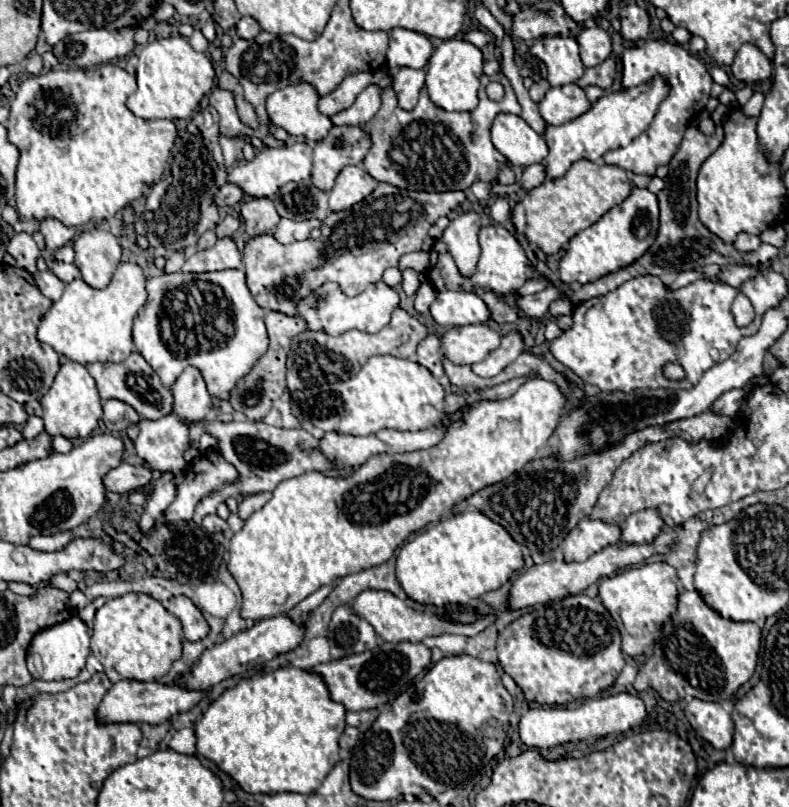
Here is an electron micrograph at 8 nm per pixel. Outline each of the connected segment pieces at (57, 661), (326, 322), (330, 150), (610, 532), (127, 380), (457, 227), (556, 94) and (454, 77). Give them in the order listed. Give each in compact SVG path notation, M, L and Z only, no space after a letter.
M72 617L64 623L58 623L54 627L48 627L40 631L28 649L28 671L34 679L42 681L62 681L62 679L74 679L86 665L86 659L90 655L90 635L88 627L80 617Z
M384 281L370 283L360 295L346 297L336 283L324 283L316 291L312 291L306 299L298 303L298 315L306 319L308 329L312 331L326 331L328 335L340 335L350 329L358 329L364 333L378 333L382 327L390 323L392 311L398 307L398 293L388 287Z
M332 127L328 137L318 141L314 147L314 169L312 183L330 191L338 173L346 165L362 163L364 155L370 149L370 137L360 127Z
M582 519L560 543L560 551L564 559L568 561L584 561L596 551L616 545L620 539L620 527L604 523L604 521L594 521L594 519Z
M132 353L122 363L92 363L86 365L88 373L94 377L100 399L118 399L132 405L142 419L162 419L172 413L172 391L160 383L160 377L152 371L140 353Z
M474 211L458 215L446 231L442 233L442 239L454 257L458 269L462 275L472 275L480 257L480 245L478 245L478 231L480 231L480 215Z
M570 83L548 89L546 97L540 101L540 113L548 125L562 125L584 115L590 105L592 103L586 99L584 89L576 83Z
M460 39L442 41L434 49L426 67L426 87L428 87L430 99L446 111L472 111L478 103L482 65L484 65L482 51L472 43L460 41Z

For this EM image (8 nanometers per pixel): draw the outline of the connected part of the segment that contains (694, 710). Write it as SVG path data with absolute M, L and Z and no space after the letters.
M690 699L684 709L684 715L692 729L714 749L728 749L732 745L734 723L722 703Z

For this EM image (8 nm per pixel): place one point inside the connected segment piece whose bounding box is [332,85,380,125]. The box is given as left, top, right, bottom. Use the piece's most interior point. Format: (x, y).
(367, 103)

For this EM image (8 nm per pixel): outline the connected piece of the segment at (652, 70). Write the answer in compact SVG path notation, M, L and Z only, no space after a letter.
M646 39L642 45L628 47L622 55L622 67L624 67L622 69L622 85L624 87L648 83L656 75L662 75L670 85L670 93L662 101L652 125L640 137L636 137L630 145L608 151L604 155L604 161L606 161L606 165L614 165L614 167L620 167L630 173L640 173L640 175L652 177L656 173L656 167L668 165L672 155L678 151L684 131L688 129L692 119L696 119L698 113L706 107L706 103L710 99L710 87L714 81L712 81L710 73L706 71L706 67L696 57L692 57L680 45L672 45L666 41Z

